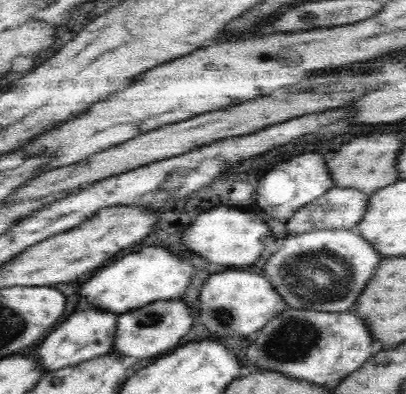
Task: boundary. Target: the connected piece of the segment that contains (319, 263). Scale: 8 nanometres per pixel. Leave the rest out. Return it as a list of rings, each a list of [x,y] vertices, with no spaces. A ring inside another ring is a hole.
[[[317,229],[289,234],[280,242],[283,246],[267,262],[265,274],[288,306],[299,309],[323,312],[351,310],[383,258],[355,230]]]

